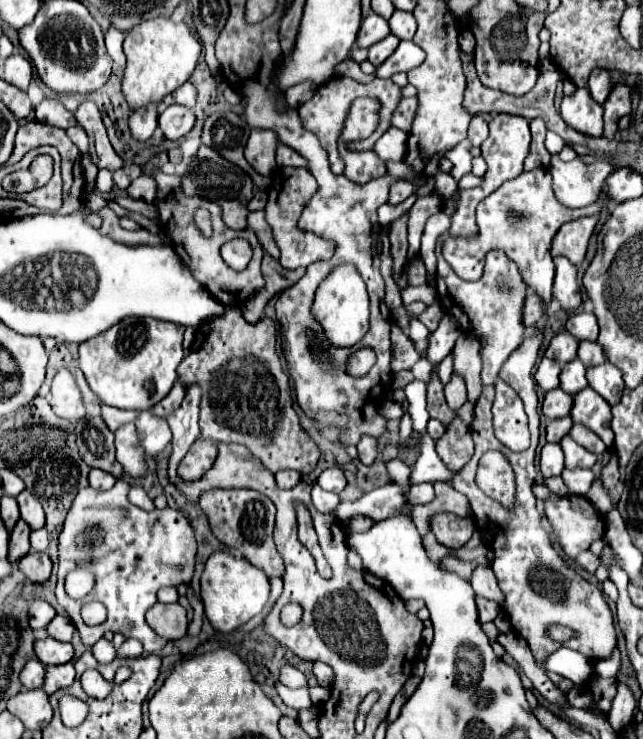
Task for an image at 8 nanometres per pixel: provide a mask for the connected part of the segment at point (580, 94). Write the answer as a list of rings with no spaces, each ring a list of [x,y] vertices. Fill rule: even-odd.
[[[578,87],[574,95],[564,97],[560,113],[564,121],[580,133],[602,137],[602,105],[590,97],[588,87]]]

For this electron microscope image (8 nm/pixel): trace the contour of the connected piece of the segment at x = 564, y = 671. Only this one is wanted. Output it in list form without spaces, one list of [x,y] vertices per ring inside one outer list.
[[[560,647],[552,653],[552,657],[544,659],[542,665],[548,665],[550,671],[570,679],[572,683],[576,685],[582,685],[592,673],[592,663],[586,655],[574,651],[574,649],[566,649],[566,647]]]

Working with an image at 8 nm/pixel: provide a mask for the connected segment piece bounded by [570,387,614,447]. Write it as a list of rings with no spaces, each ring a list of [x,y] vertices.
[[[586,387],[578,395],[574,395],[570,417],[574,419],[574,423],[582,423],[594,429],[594,433],[598,433],[598,437],[602,437],[602,441],[612,447],[614,433],[610,429],[610,405],[592,387]]]

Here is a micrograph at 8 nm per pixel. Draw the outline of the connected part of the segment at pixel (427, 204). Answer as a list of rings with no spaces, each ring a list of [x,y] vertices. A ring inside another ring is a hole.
[[[430,195],[430,197],[418,197],[416,203],[412,205],[412,209],[408,211],[408,257],[414,259],[418,257],[418,249],[420,249],[420,237],[424,231],[424,223],[430,215],[440,211],[440,197],[438,195]]]

